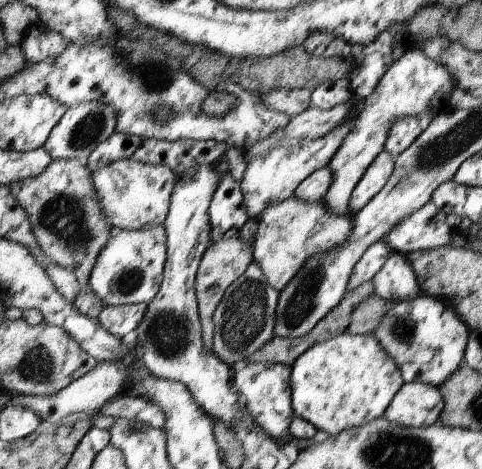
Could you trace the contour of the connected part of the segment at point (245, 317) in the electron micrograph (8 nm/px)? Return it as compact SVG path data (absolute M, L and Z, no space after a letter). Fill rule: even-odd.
M256 261L249 264L246 272L237 279L225 292L213 316L216 325L216 334L213 338L211 350L229 367L242 366L246 358L268 344L274 335L276 326L276 307L278 306L279 292L272 288L264 276L264 272Z

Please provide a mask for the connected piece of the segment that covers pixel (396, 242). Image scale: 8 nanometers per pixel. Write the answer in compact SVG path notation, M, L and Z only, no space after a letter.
M430 201L406 216L383 240L392 251L404 254L450 245L454 229L446 223L446 216Z

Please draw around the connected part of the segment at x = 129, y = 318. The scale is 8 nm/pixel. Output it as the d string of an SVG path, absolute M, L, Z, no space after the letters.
M147 304L107 306L97 318L114 336L121 338L140 326L148 310Z

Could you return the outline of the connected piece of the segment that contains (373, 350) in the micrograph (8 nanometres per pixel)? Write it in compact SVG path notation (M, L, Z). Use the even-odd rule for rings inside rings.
M348 330L325 343L315 344L291 368L292 404L296 418L312 423L321 435L334 436L348 428L362 427L381 419L405 383L397 364L384 352L382 342L376 336L350 334Z

